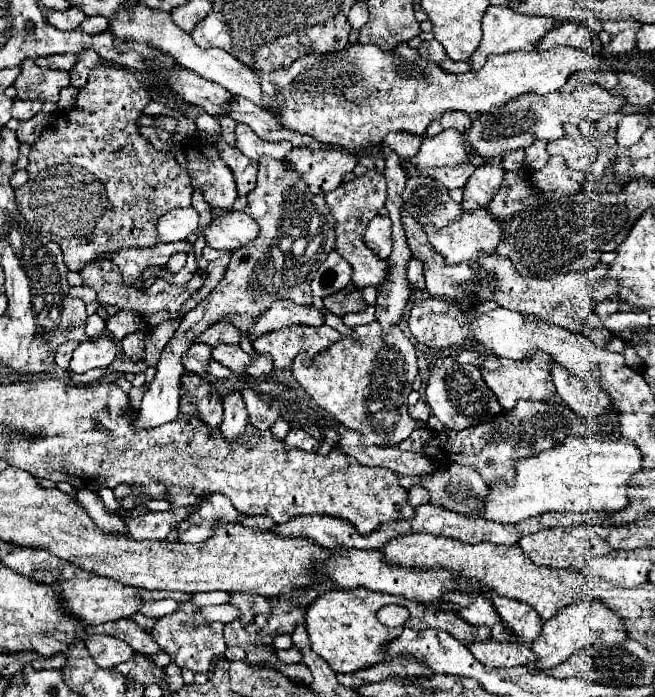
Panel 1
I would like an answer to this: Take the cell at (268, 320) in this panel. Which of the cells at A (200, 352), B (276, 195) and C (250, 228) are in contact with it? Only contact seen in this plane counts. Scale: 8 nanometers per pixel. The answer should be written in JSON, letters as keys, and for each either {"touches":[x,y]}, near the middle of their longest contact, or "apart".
{"A":"apart","B":{"touches":[273,302]},"C":"apart"}

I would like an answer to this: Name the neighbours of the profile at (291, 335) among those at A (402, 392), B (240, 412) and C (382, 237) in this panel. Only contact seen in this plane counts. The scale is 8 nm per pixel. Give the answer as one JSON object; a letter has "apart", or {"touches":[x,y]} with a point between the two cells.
{"A":{"touches":[315,354]},"B":"apart","C":"apart"}

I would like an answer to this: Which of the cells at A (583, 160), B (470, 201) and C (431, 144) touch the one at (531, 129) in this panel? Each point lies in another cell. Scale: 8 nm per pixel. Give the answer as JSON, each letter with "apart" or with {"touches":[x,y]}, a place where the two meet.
{"A":{"touches":[561,136]},"B":{"touches":[490,160]},"C":{"touches":[468,146]}}

